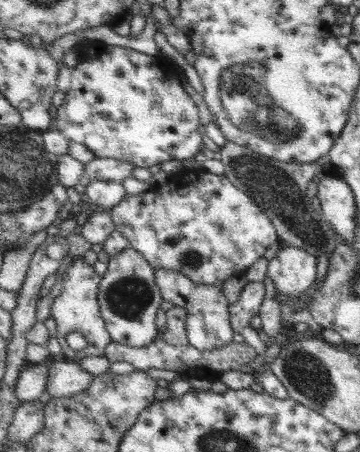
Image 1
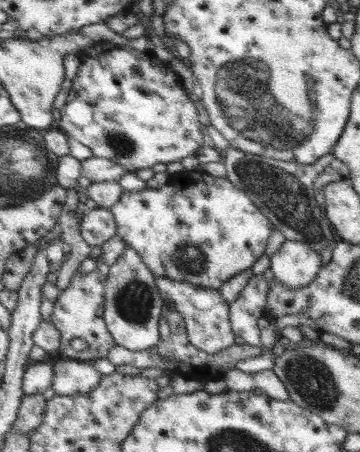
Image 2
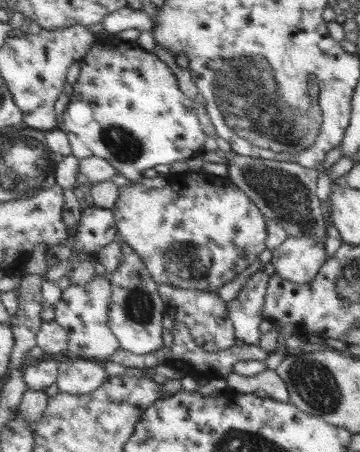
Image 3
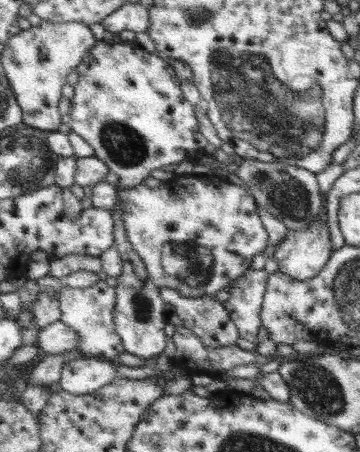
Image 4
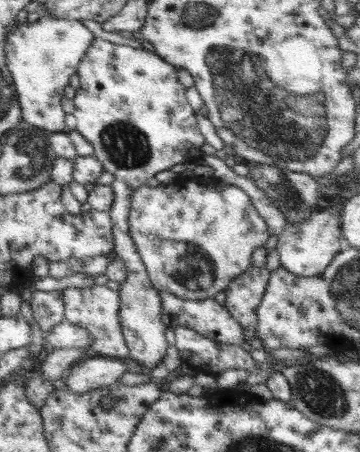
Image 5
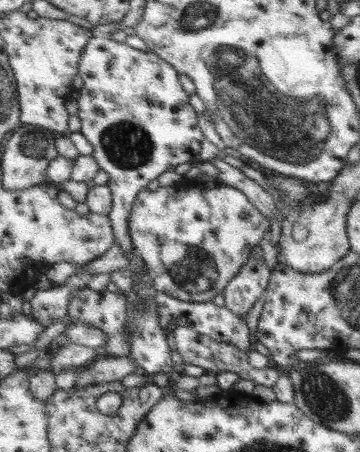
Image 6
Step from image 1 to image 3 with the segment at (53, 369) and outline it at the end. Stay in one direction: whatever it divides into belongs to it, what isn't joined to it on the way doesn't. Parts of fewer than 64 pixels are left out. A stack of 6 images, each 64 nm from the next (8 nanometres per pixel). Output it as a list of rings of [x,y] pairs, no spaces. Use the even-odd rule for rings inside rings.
[[[63,356],[59,358],[59,366],[61,366],[61,372],[59,372],[57,388],[63,394],[73,394],[73,396],[93,394],[109,378],[107,368],[103,366],[103,362],[97,362],[97,360]]]

